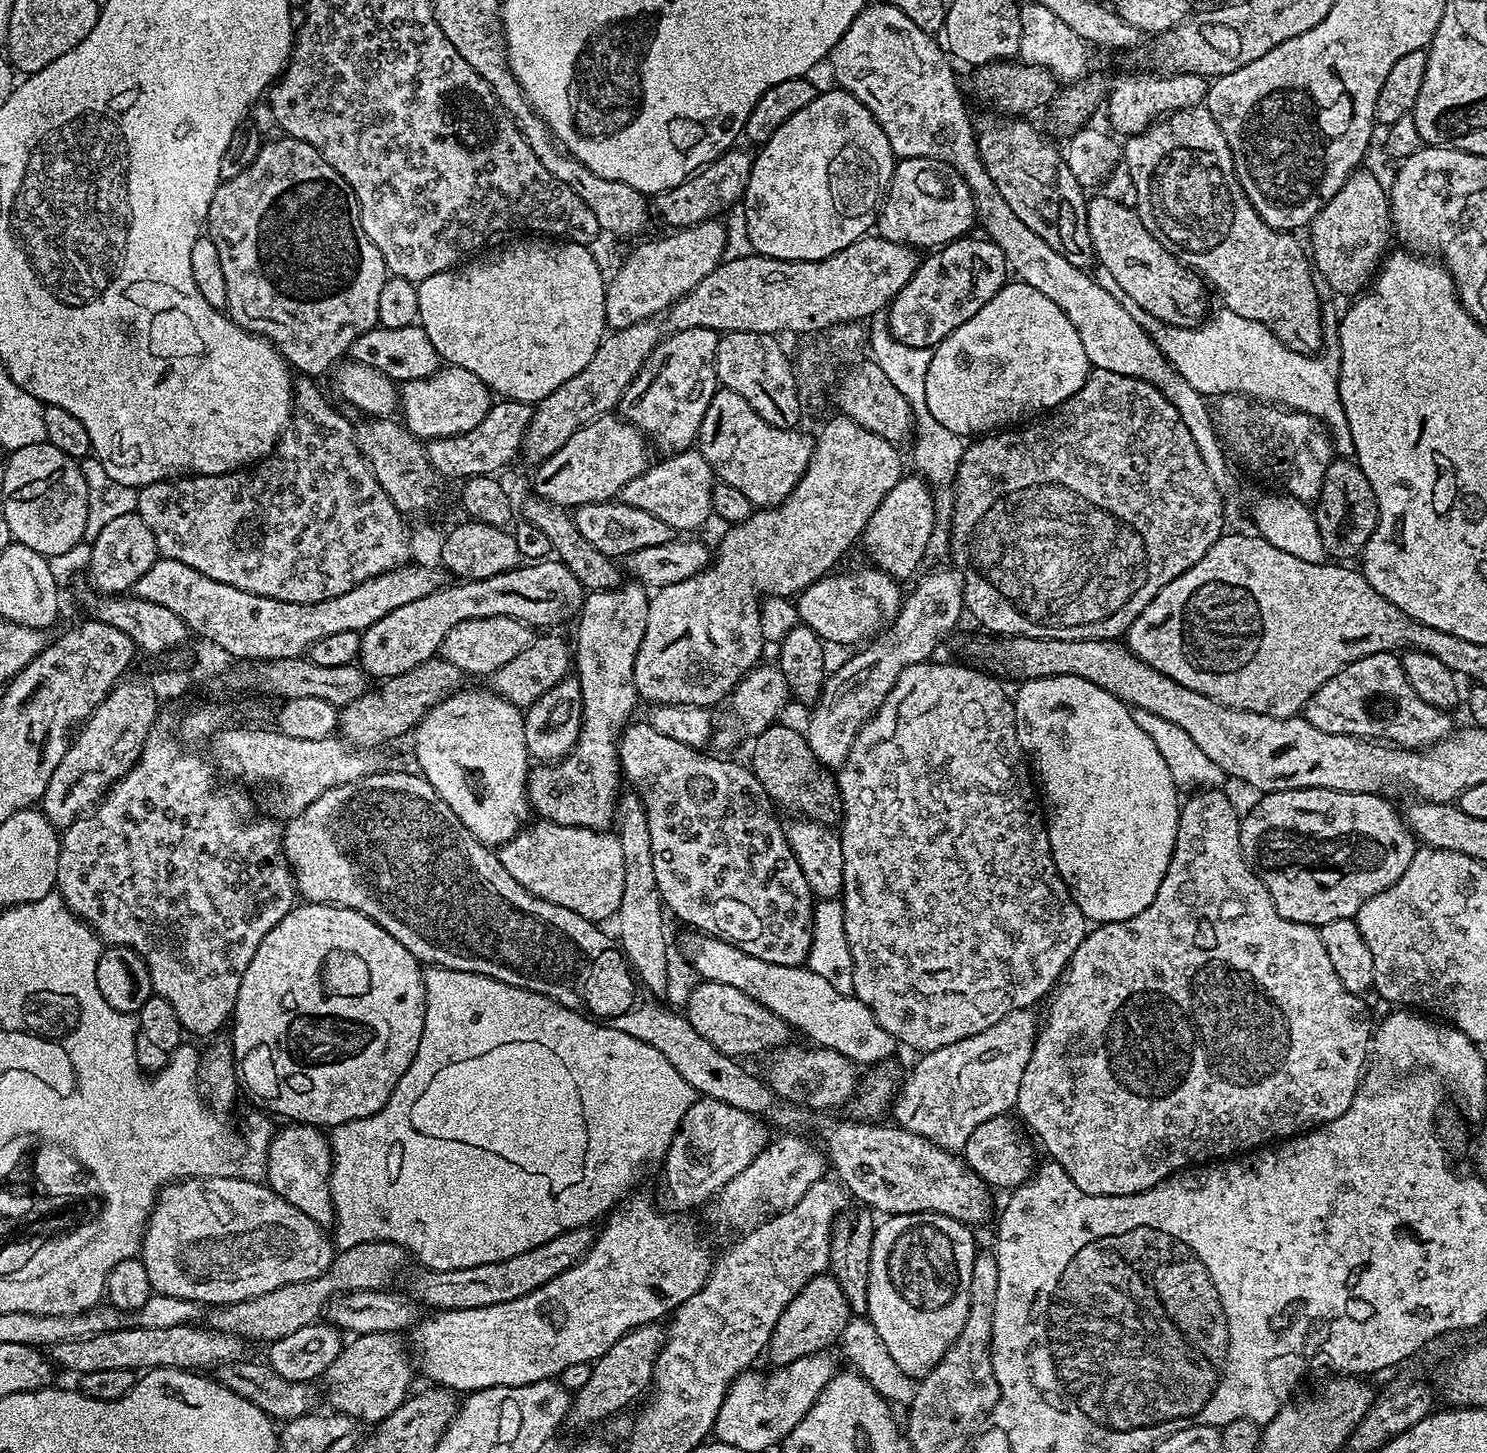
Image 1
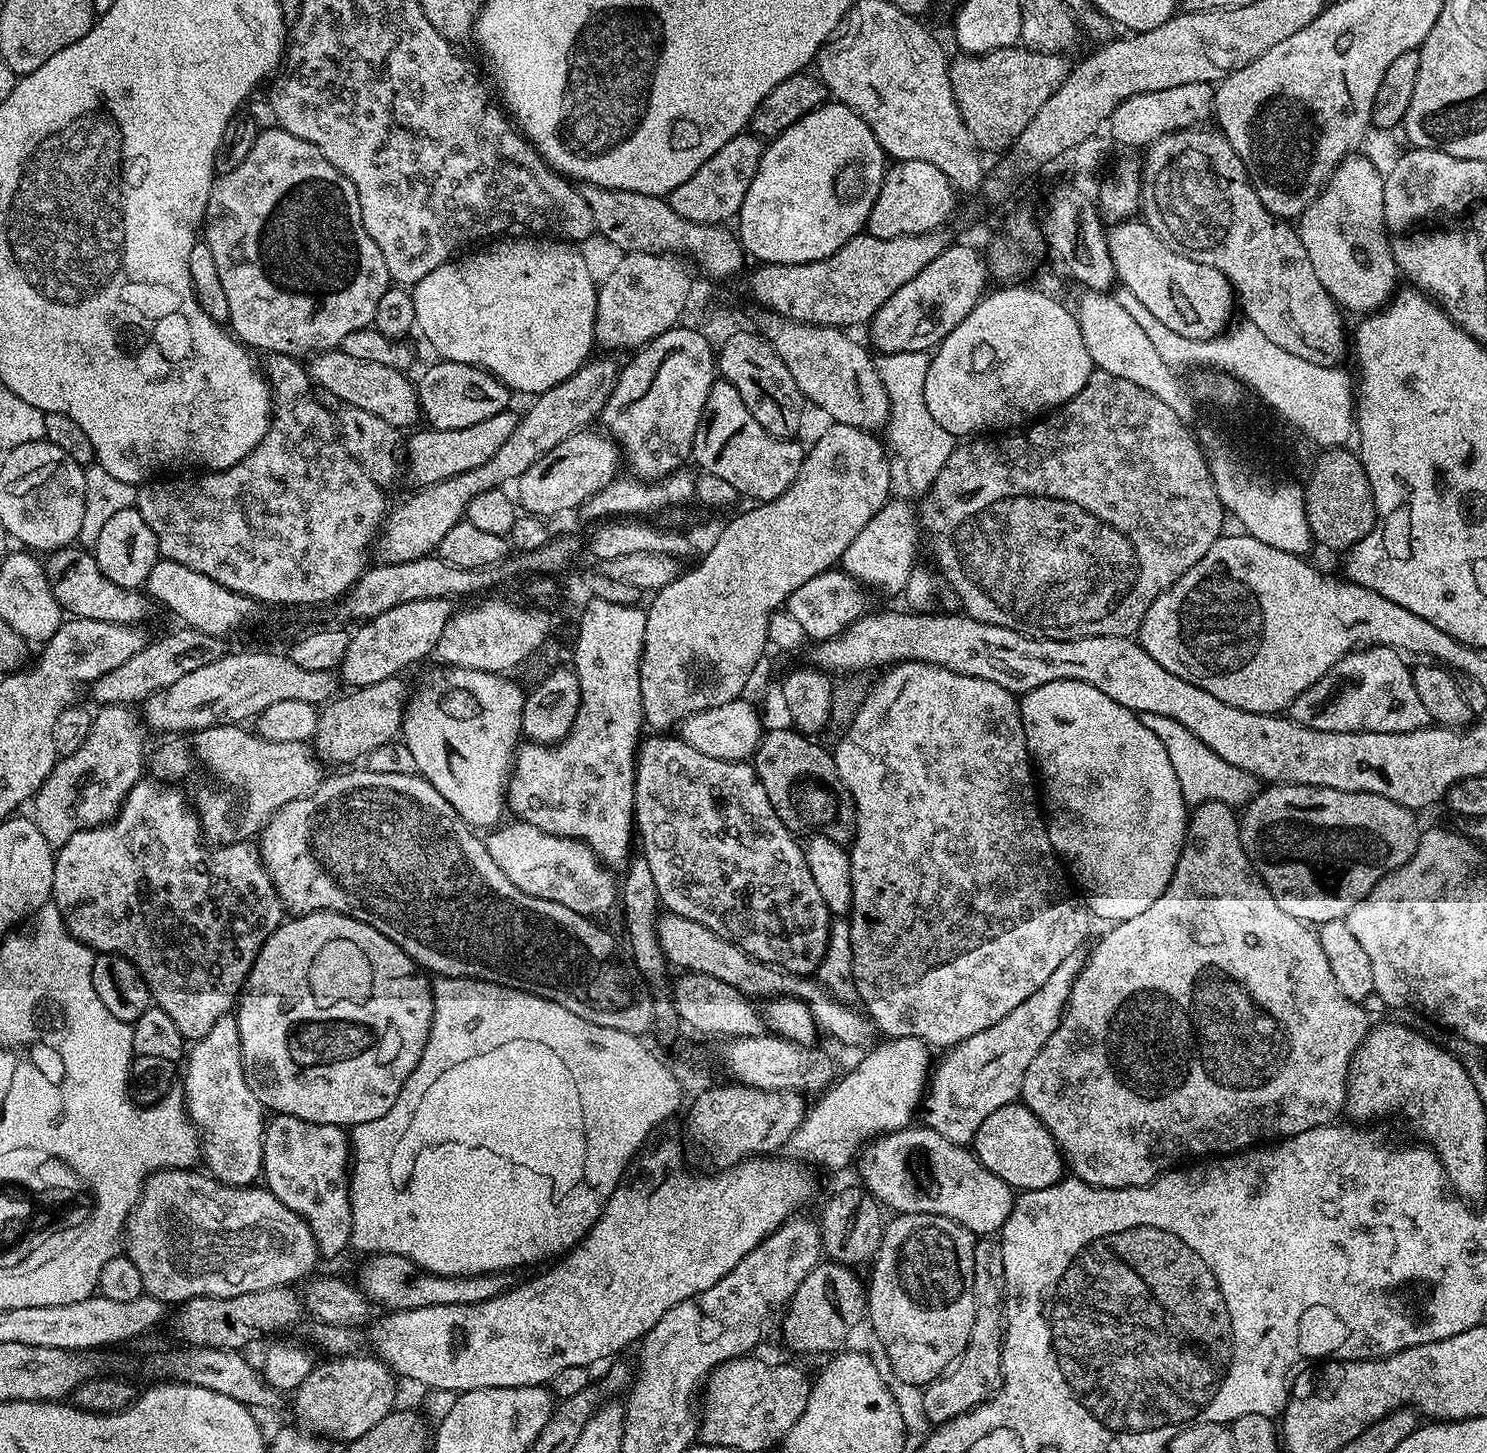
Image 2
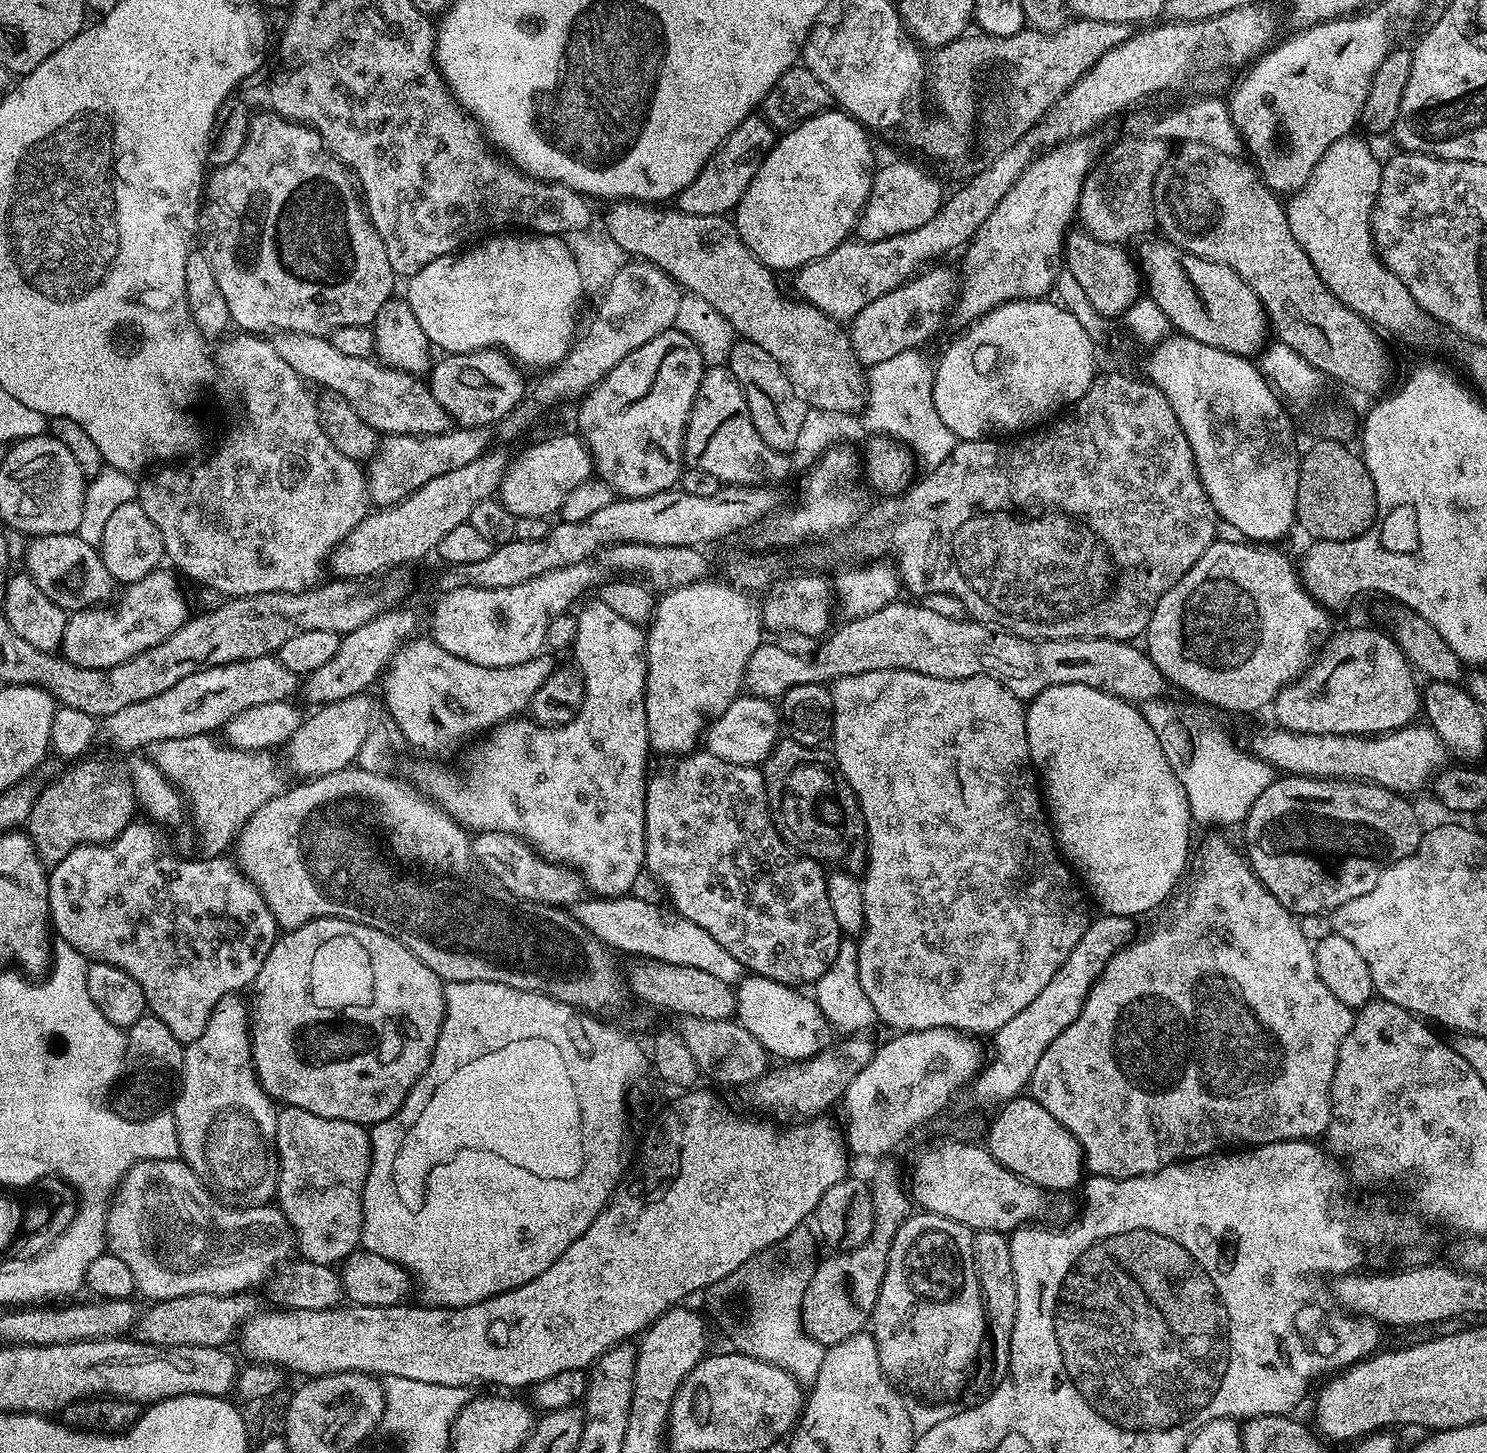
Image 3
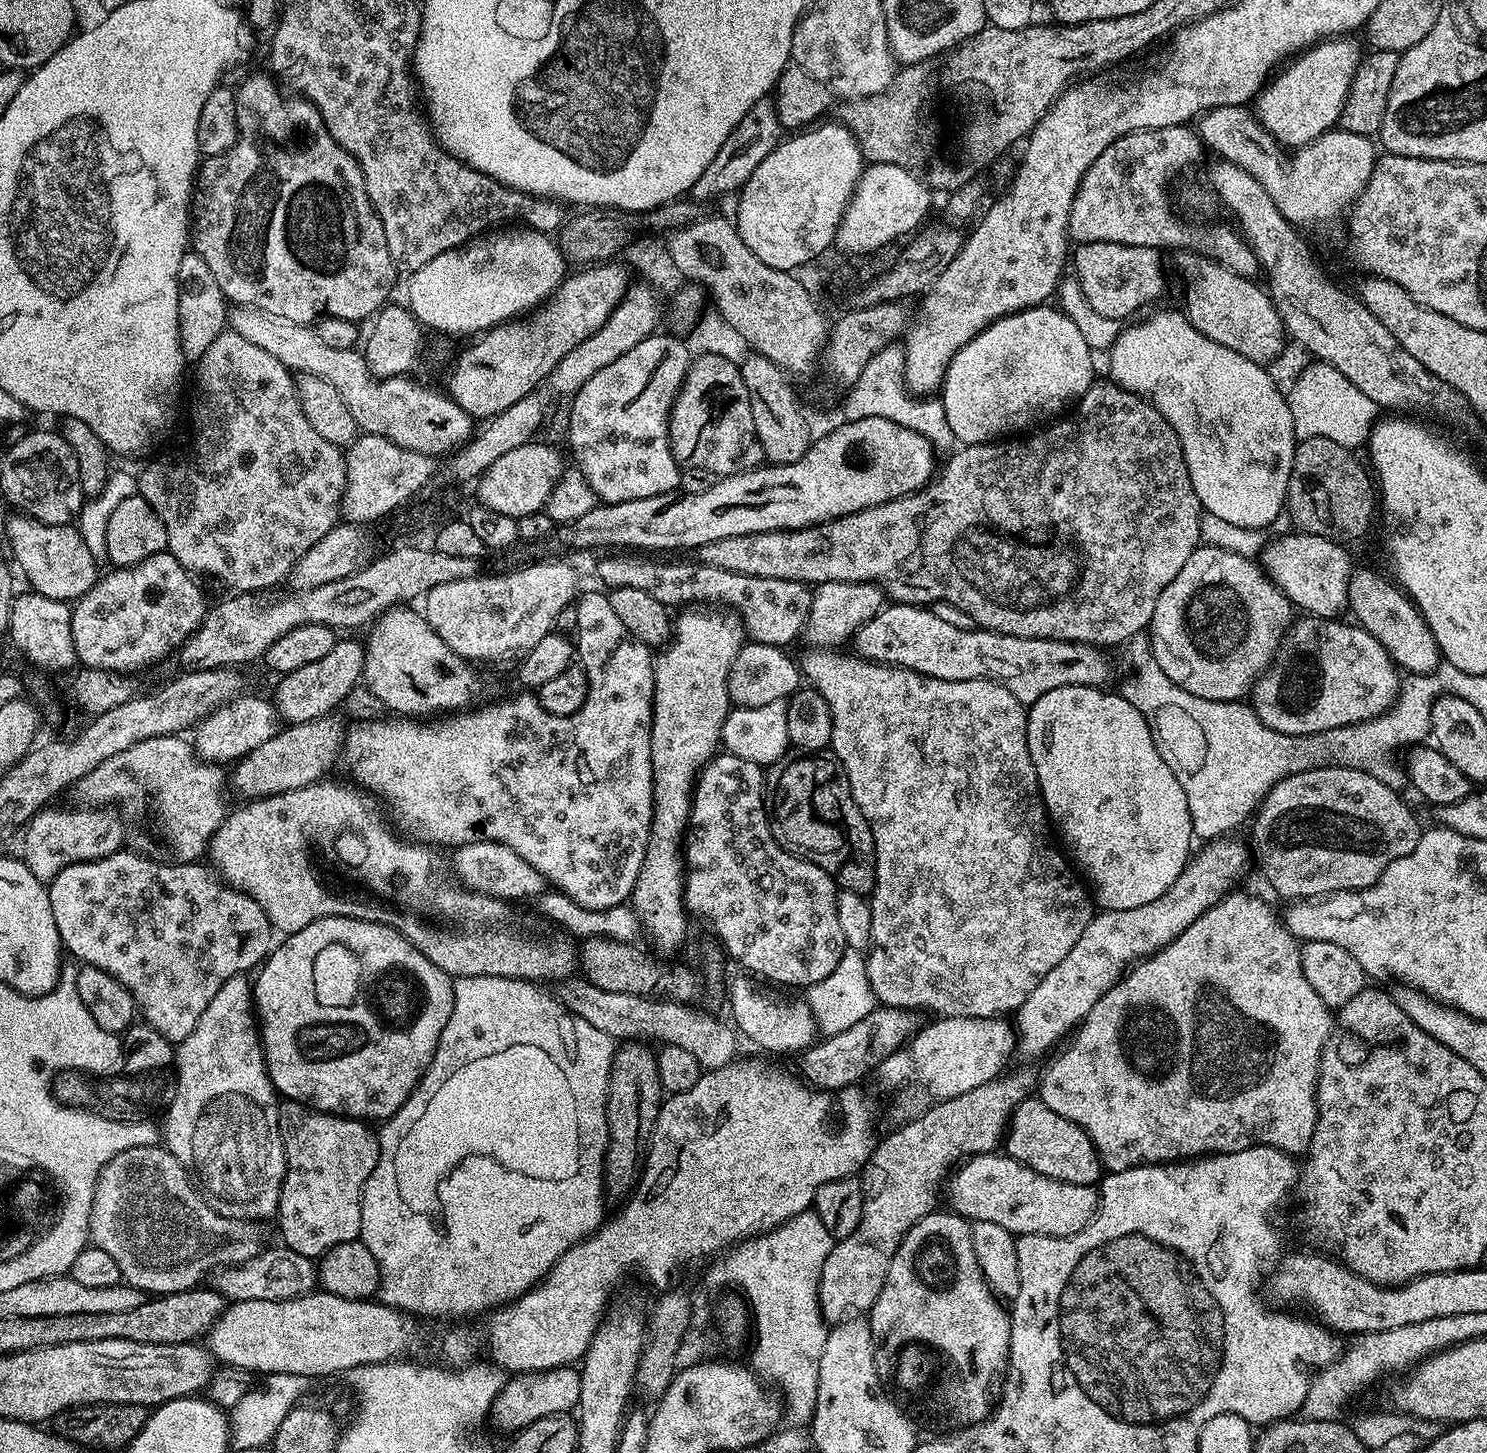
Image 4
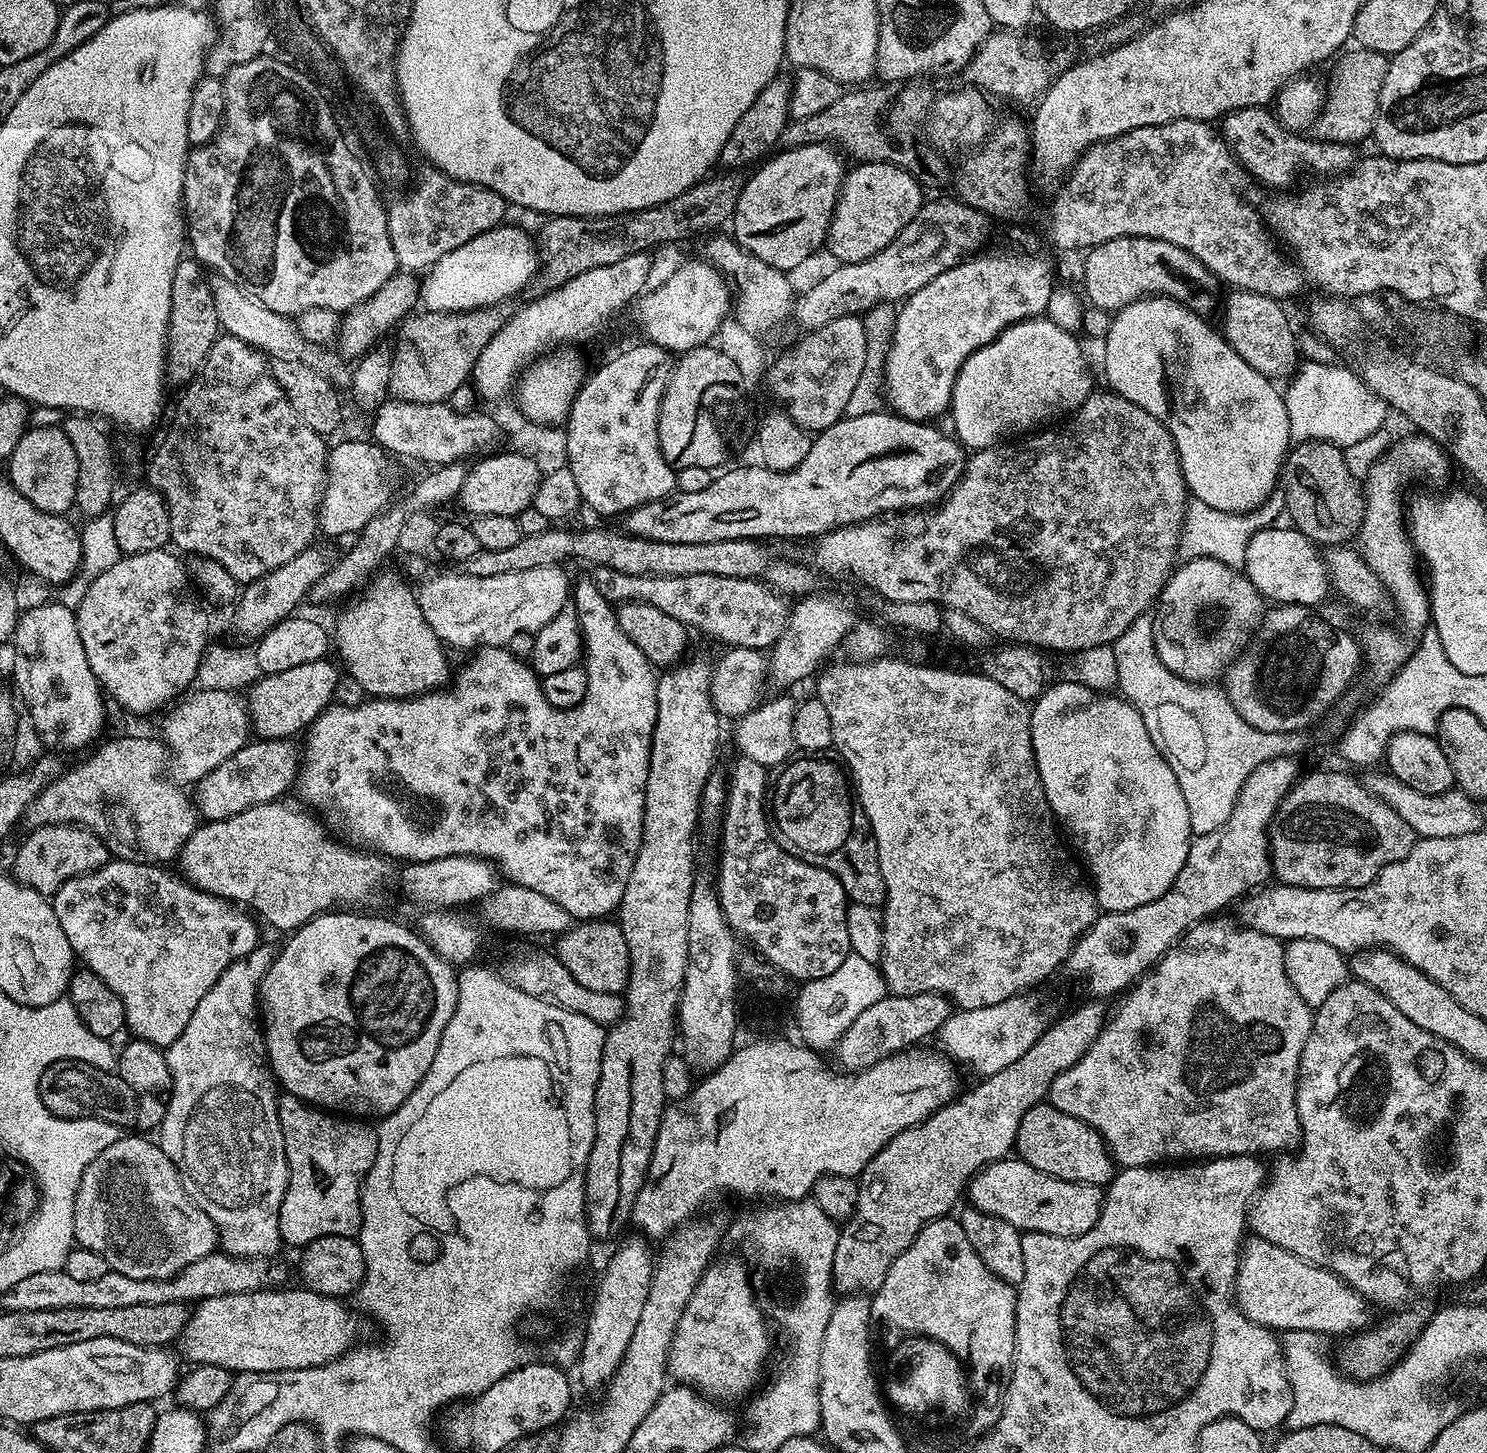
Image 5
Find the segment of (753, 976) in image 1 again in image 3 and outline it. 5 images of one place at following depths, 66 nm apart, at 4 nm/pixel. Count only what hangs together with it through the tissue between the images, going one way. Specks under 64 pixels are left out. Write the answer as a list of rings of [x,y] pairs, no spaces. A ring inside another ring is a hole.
[[[636,894],[582,898],[579,903],[571,905],[570,911],[573,918],[582,922],[582,926],[586,926],[590,934],[594,934],[594,938],[598,938],[607,948],[617,953],[629,952],[627,955],[632,958],[661,960],[674,966],[694,966],[694,970],[706,970],[706,974],[714,974],[714,978],[722,978],[722,982],[733,986],[743,980],[746,975],[746,969],[738,962],[738,958],[734,958],[734,954],[730,954],[730,950],[725,950],[719,942],[714,942],[714,938],[706,934],[702,926],[694,926],[694,922],[690,922],[684,916],[675,914],[667,916],[666,913],[659,912],[654,905],[639,900]]]

